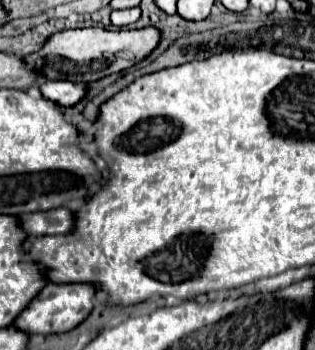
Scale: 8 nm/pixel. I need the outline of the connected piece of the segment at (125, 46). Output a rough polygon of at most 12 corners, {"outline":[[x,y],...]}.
{"outline":[[157,28],[63,30],[23,58],[45,80],[93,82],[159,44]]}

